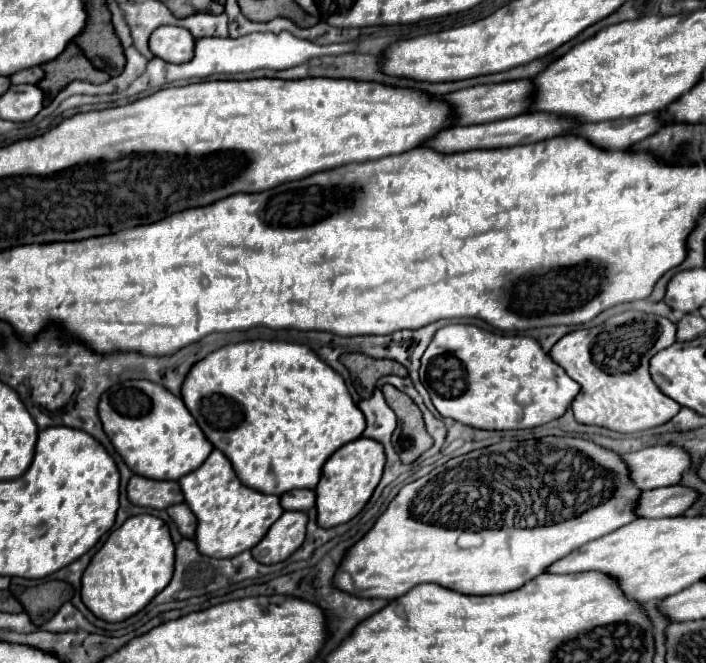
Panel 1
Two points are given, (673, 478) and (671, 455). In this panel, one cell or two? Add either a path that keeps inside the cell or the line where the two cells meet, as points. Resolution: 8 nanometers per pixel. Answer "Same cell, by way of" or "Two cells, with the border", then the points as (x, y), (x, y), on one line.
Same cell, by way of (673, 467)

